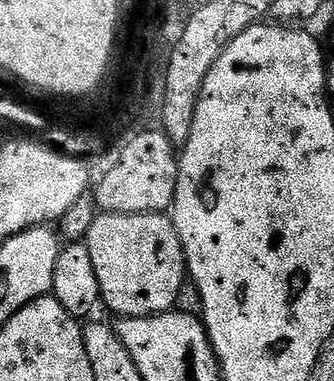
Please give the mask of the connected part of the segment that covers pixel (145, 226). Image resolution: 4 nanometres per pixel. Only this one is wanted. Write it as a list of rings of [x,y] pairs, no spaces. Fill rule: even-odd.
[[[98,213],[97,219],[91,224],[87,236],[83,240],[87,252],[91,252],[91,264],[95,264],[95,276],[99,276],[99,288],[101,289],[101,302],[109,310],[114,310],[121,318],[146,318],[152,314],[168,314],[174,309],[177,297],[181,294],[185,282],[187,286],[187,267],[185,264],[185,253],[181,247],[181,241],[177,235],[177,230],[173,226],[172,217],[164,213],[159,214],[107,214]]]

